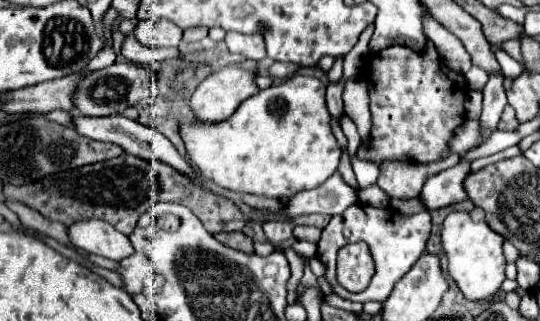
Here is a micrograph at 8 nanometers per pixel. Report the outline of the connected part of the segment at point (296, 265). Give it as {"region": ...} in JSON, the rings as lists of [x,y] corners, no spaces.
{"region":[[[285,248],[285,256],[289,260],[289,268],[291,268],[291,278],[289,278],[289,284],[287,284],[287,302],[293,304],[297,302],[297,286],[299,286],[299,280],[303,276],[303,268],[307,264],[307,258],[303,258],[301,254],[297,254],[293,248]]]}

